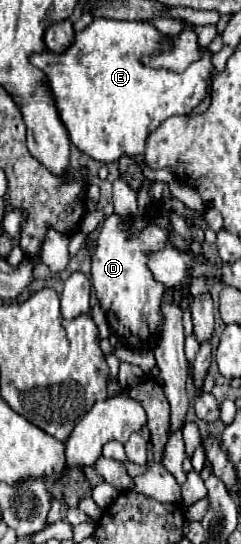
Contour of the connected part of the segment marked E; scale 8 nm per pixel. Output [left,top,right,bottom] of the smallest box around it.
[31,17,215,163]

